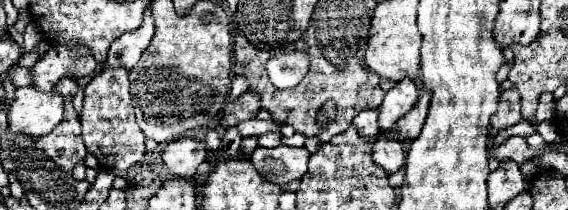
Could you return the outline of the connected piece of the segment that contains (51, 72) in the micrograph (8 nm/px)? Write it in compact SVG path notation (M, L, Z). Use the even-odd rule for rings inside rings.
M53 45L33 67L31 67L31 75L33 75L33 85L43 91L49 93L59 79L63 77L83 77L89 75L97 69L97 61L91 57L91 53L87 53L85 47L75 47L75 49L67 49L63 45Z

